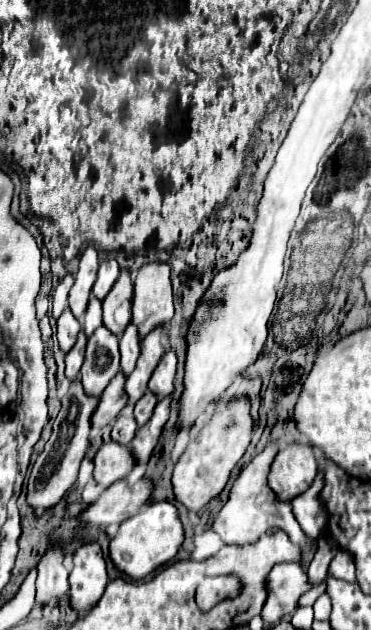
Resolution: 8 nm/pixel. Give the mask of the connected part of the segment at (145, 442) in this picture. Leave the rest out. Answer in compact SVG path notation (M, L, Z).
M173 396L159 400L151 420L143 428L137 430L137 434L133 438L133 454L137 454L135 458L139 464L147 464L147 460L149 460L149 456L151 456L151 452L153 452L153 448L155 448L161 432L163 432L163 426L169 420L171 402L173 402Z

